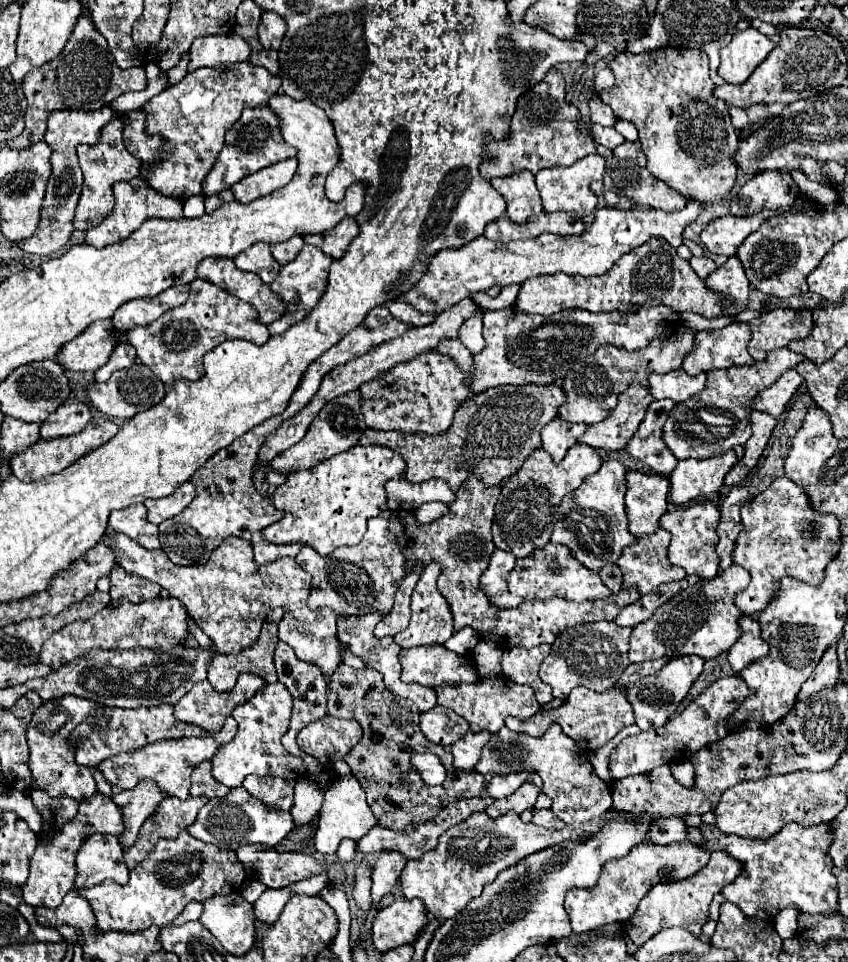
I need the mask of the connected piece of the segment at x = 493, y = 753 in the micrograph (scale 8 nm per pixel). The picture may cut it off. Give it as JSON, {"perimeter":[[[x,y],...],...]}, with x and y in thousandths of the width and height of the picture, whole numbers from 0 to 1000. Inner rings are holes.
{"perimeter":[[[651,752],[639,766],[606,762],[594,756],[592,760],[580,764],[578,772],[573,772],[568,787],[559,799],[568,806],[599,806],[611,801],[634,804],[642,812],[639,822],[651,831],[653,847],[658,847],[667,858],[705,851],[722,839],[719,818],[700,804],[693,783],[684,781],[679,772],[663,762],[663,756],[658,752]]]}

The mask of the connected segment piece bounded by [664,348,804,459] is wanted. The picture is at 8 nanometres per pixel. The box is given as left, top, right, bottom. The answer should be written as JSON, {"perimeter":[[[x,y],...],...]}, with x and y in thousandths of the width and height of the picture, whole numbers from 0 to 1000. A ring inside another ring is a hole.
{"perimeter":[[[919,362],[917,365],[910,365],[899,377],[889,377],[887,381],[866,379],[858,384],[837,386],[825,415],[823,411],[818,411],[809,419],[800,419],[797,425],[790,427],[790,433],[783,442],[783,460],[800,477],[835,477],[842,473],[854,473],[868,463],[877,463],[887,452],[884,429],[894,409],[908,402],[908,398],[915,398],[927,384],[939,381],[947,374],[947,369],[939,369],[929,362]]]}

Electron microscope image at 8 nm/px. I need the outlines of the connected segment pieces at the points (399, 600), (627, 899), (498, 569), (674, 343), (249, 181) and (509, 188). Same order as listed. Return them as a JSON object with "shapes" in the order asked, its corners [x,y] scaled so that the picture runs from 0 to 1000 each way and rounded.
{"shapes":[[[[486,594],[483,598],[476,600],[476,604],[467,614],[467,625],[460,639],[455,639],[455,643],[450,643],[441,654],[443,662],[465,662],[467,658],[479,654],[483,646],[483,619],[493,600],[495,600],[495,594]]],[[[811,860],[811,870],[802,876],[788,876],[788,878],[769,878],[759,876],[757,880],[748,880],[738,893],[724,893],[715,897],[710,903],[710,910],[705,914],[705,920],[696,926],[672,926],[667,930],[667,947],[675,959],[677,970],[691,970],[700,964],[715,962],[715,959],[733,959],[743,955],[748,945],[752,943],[755,935],[764,928],[764,924],[774,918],[792,918],[809,914],[818,907],[823,907],[837,893],[837,885],[830,880],[830,868],[821,860]]],[[[585,571],[575,585],[575,591],[568,596],[566,610],[571,619],[583,627],[585,633],[604,633],[616,627],[616,621],[604,619],[597,608],[597,602],[606,591],[606,585],[608,585],[608,579],[601,577],[601,573]]],[[[795,338],[785,348],[778,348],[767,357],[767,361],[759,361],[757,365],[733,365],[724,359],[708,361],[700,369],[693,369],[686,377],[679,377],[670,390],[665,392],[665,406],[670,411],[667,421],[660,423],[660,433],[670,440],[689,440],[700,442],[705,438],[712,438],[722,425],[726,423],[729,411],[741,404],[743,400],[752,398],[757,402],[764,402],[764,390],[771,388],[788,388],[792,384],[802,384],[807,377],[807,371],[821,361],[821,346],[816,340],[809,338]]],[[[337,165],[330,167],[325,172],[318,172],[314,176],[307,176],[292,184],[288,184],[285,188],[281,188],[278,192],[274,192],[274,201],[278,203],[278,209],[285,211],[295,211],[304,205],[311,205],[335,192],[342,190],[342,186],[347,184],[351,176],[351,165]]],[[[616,178],[601,184],[585,184],[578,188],[580,194],[594,205],[597,209],[597,223],[606,232],[620,232],[627,223],[639,221],[637,201],[630,190],[630,182]]]]}

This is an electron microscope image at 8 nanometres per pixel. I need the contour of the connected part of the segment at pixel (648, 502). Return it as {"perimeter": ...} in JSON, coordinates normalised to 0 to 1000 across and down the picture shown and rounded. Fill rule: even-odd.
{"perimeter":[[[741,488],[738,506],[738,535],[745,556],[769,556],[778,548],[778,535],[788,531],[788,498]]]}

